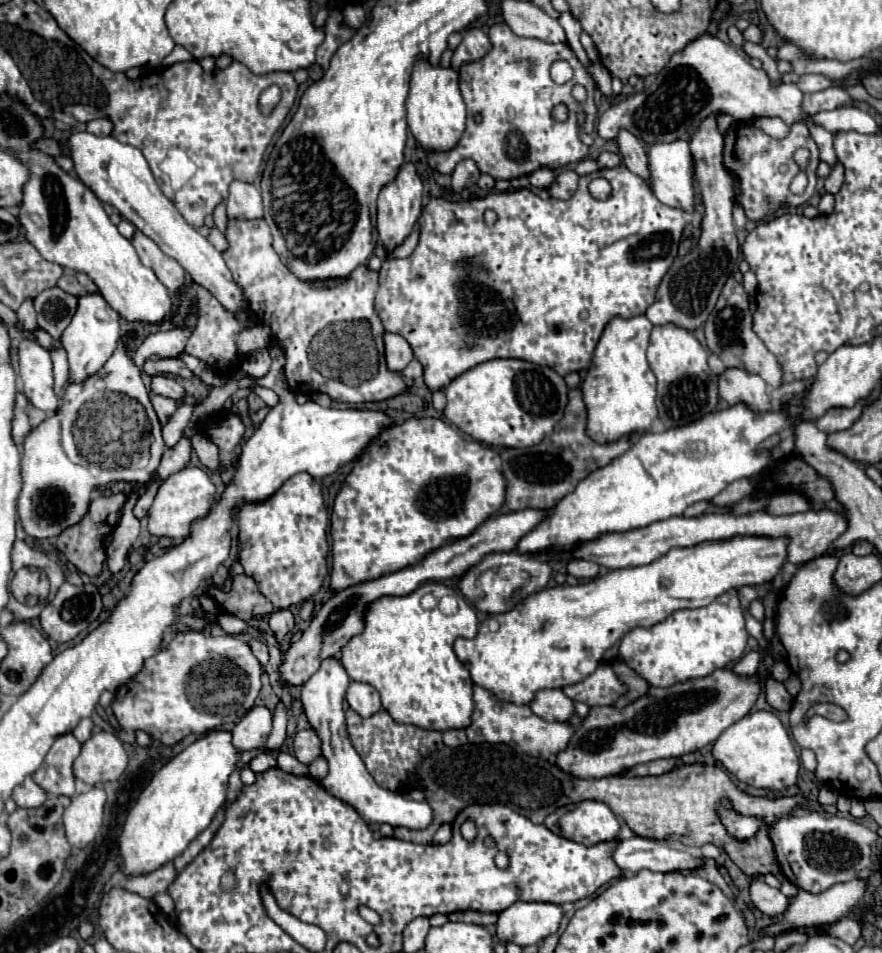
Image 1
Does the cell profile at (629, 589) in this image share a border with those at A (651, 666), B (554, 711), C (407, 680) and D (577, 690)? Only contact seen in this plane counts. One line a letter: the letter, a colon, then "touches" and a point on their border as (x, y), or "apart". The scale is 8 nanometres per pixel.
A: touches (672, 613)
B: touches (544, 689)
C: touches (457, 656)
D: touches (584, 677)

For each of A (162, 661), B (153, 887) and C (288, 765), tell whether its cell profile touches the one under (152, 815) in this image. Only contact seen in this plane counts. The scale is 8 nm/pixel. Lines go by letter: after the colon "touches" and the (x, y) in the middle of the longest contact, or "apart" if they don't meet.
A: touches (215, 728)
B: touches (151, 871)
C: apart

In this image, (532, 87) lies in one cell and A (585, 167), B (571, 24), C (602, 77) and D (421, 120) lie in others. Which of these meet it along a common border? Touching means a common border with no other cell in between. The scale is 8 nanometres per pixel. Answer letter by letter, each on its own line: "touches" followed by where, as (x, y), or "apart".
A: touches (580, 159)
B: touches (577, 58)
C: touches (592, 79)
D: touches (465, 120)

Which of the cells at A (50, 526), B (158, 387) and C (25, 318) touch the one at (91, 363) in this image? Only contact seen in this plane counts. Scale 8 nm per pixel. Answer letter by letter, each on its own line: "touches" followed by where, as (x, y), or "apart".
A: touches (100, 369)
B: apart
C: apart

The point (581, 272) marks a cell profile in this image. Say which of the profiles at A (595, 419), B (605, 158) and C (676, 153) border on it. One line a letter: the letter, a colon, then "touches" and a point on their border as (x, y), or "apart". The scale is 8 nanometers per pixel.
A: touches (603, 330)
B: touches (610, 167)
C: touches (676, 207)

